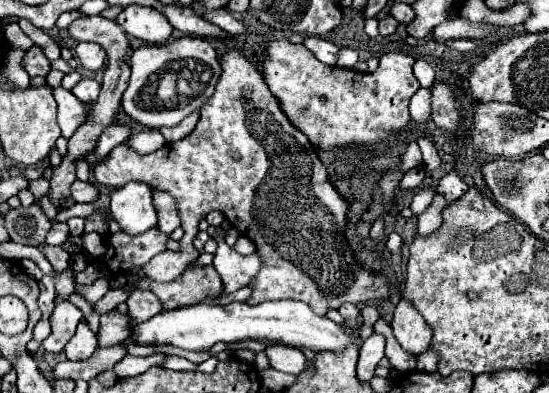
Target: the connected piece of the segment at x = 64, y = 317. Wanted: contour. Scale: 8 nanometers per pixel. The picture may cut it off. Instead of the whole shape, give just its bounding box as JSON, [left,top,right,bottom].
[43,303,83,353]

